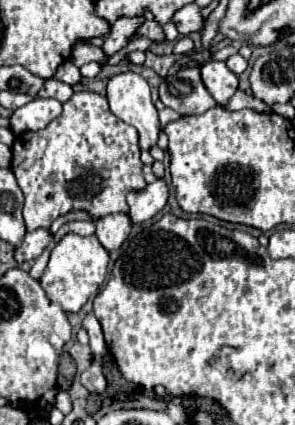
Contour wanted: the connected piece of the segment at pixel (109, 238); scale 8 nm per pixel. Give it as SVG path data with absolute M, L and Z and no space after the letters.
M112 213L96 221L96 237L106 251L118 249L130 235L132 221L126 213Z

